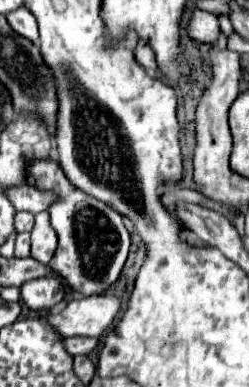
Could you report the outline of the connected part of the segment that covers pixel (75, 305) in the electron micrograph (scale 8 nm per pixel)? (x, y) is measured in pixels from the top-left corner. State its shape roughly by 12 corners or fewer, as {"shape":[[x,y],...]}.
{"shape":[[114,294],[70,300],[48,318],[62,336],[100,338],[120,312]]}

